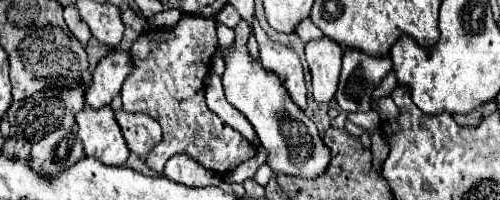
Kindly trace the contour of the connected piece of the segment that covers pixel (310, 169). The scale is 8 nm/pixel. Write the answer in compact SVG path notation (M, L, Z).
M242 19L236 27L236 41L232 47L222 47L226 57L226 71L222 75L226 99L236 105L252 123L262 149L266 151L266 163L274 175L292 175L300 179L316 179L326 173L330 165L330 149L322 143L322 137L312 119L290 99L278 77L266 73L258 61L254 61L246 49L246 41L252 35L252 27Z

